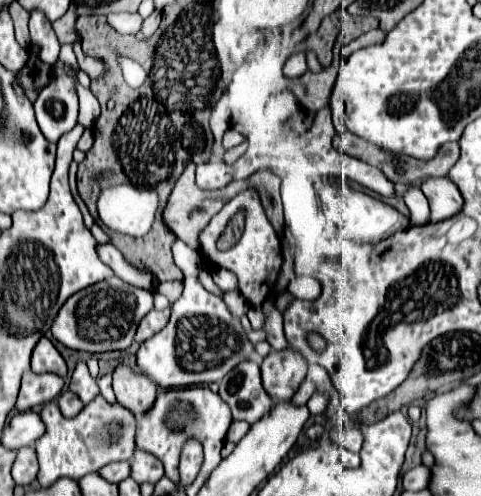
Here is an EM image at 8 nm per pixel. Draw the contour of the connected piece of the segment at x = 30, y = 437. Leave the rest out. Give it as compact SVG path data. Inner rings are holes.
M25 411L25 413L15 413L9 419L9 425L3 427L1 435L1 445L7 449L21 449L23 445L33 445L45 431L45 425L35 411Z

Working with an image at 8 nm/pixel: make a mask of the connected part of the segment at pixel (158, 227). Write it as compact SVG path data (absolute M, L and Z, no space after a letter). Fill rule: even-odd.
M161 211L155 215L153 227L145 237L135 239L117 231L107 233L111 237L111 243L127 257L127 261L139 265L141 269L147 269L149 273L155 273L159 281L183 279L183 271L177 269L171 253L171 243L175 241L175 235L167 231L167 227L161 223Z

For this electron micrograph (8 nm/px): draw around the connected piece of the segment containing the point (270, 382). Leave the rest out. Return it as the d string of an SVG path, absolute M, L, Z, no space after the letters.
M295 349L271 351L261 363L263 387L275 401L289 401L307 373L307 359Z

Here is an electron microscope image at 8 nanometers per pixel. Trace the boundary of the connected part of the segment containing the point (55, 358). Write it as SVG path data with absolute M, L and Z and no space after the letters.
M41 337L35 353L31 357L31 371L35 373L55 373L65 377L67 375L67 365L61 357L61 353L53 347L53 343L47 337Z

